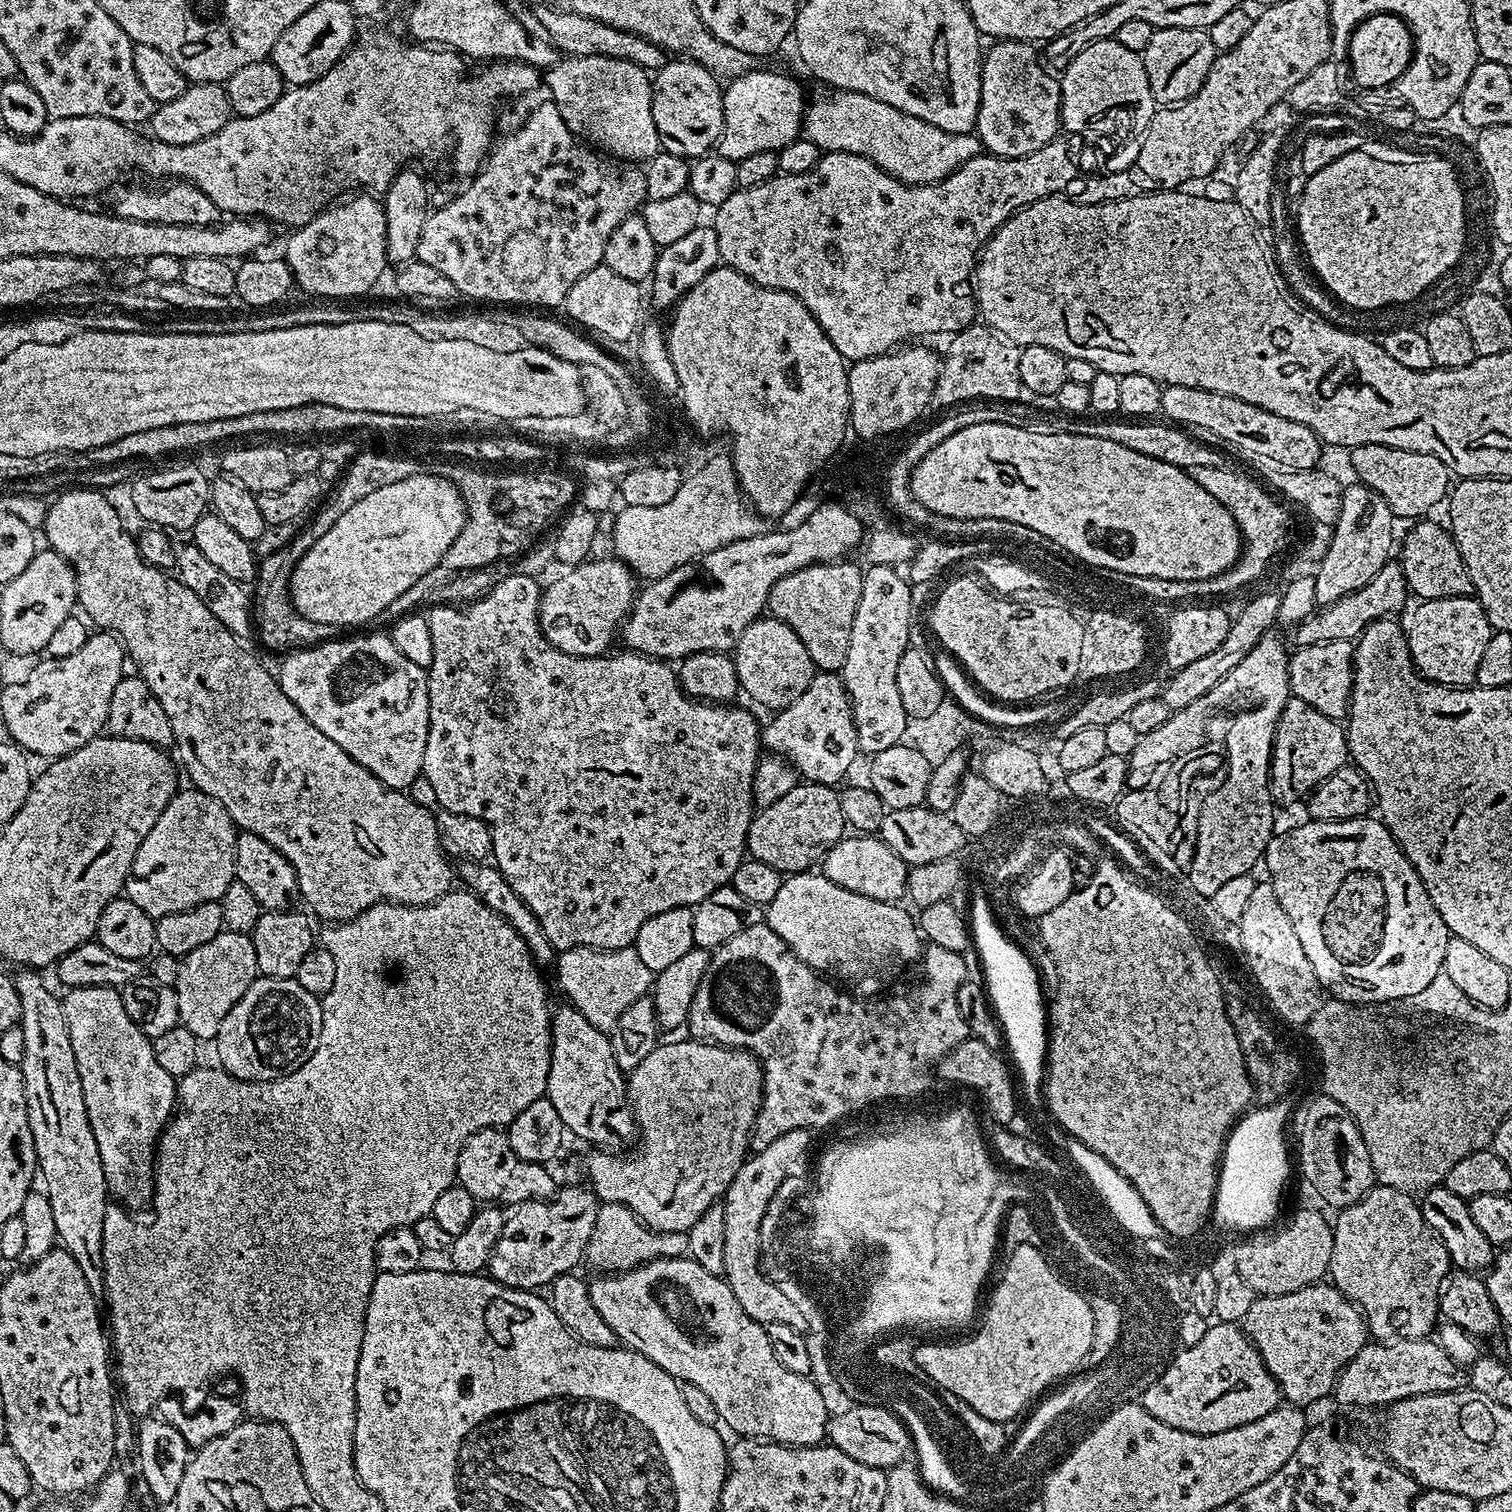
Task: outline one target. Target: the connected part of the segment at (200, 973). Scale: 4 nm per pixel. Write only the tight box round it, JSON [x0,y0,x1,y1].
[174,931,258,1042]

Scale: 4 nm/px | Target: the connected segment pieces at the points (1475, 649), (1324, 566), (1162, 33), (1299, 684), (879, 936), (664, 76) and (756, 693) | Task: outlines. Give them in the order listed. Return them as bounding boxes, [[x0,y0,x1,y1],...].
[[1402,595,1494,688],[1311,486,1392,606],[1142,27,1218,106],[1288,640,1354,722],[766,870,922,994],[650,58,724,158],[734,618,814,710]]

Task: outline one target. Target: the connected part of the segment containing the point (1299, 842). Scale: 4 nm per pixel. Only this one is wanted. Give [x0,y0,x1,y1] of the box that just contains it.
[1262,815,1449,1006]

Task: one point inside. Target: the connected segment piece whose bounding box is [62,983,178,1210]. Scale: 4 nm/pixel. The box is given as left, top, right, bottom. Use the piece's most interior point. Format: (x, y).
(129, 1098)

